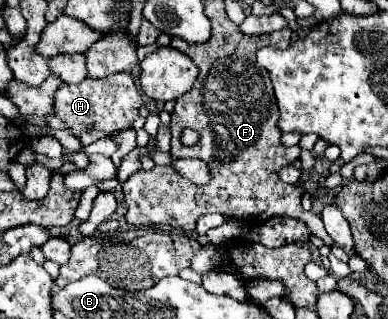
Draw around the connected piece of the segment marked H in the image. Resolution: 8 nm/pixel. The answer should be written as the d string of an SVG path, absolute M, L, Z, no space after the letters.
M129 72L113 74L101 80L87 78L81 84L61 84L55 92L55 116L59 116L69 130L103 130L107 134L117 134L131 128L133 120L139 116L141 96L135 88L133 76Z

